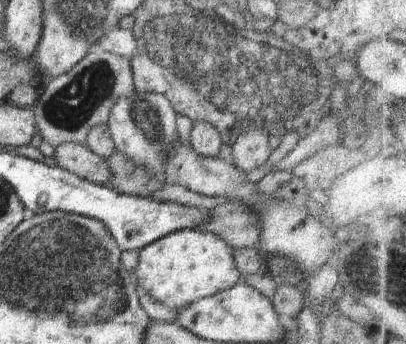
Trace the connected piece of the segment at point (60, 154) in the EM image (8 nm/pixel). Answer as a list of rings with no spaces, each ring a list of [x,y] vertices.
[[[65,142],[54,147],[56,167],[76,174],[81,179],[97,185],[109,181],[109,168],[106,161],[86,145]]]

